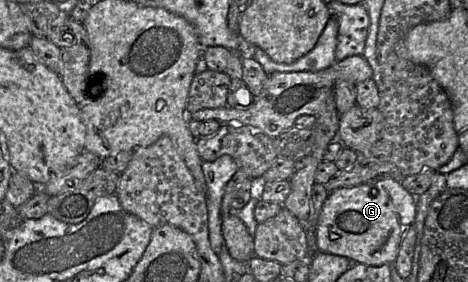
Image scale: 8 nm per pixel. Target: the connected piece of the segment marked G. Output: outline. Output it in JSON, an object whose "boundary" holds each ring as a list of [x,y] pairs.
{"boundary":[[[388,178],[339,188],[329,193],[319,215],[316,243],[320,252],[344,256],[368,266],[394,265],[402,238],[414,223],[418,196]]]}

